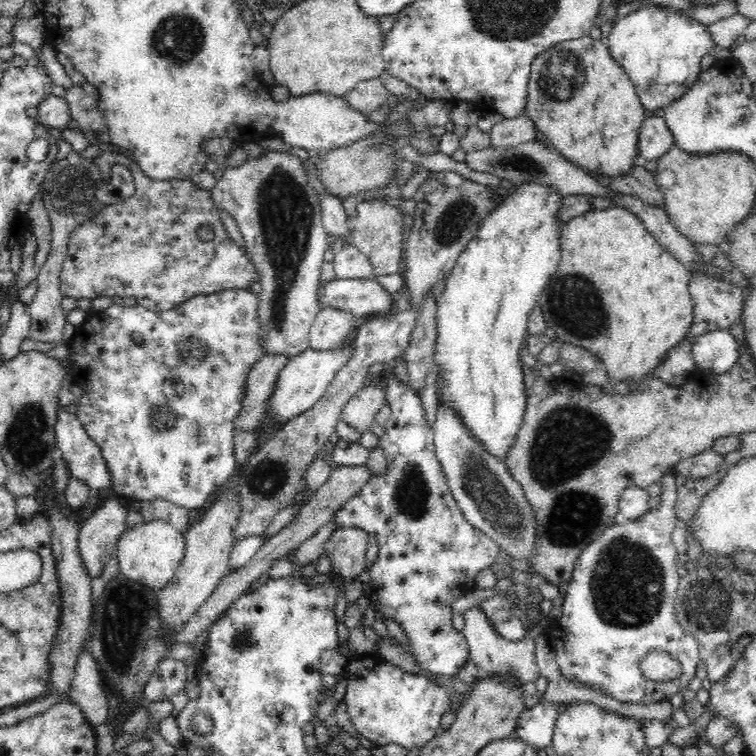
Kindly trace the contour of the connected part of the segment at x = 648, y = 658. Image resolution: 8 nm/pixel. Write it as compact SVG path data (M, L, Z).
M650 651L640 661L640 672L648 680L669 682L683 676L682 664L666 651Z

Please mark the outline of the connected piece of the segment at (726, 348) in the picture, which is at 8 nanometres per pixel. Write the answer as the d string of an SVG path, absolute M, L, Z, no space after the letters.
M714 330L697 336L693 340L692 356L697 370L711 374L727 373L738 362L740 342L726 330Z

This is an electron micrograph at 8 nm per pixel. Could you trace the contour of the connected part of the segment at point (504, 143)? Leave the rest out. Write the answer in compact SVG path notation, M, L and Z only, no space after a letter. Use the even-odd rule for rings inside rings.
M520 115L500 121L491 128L492 147L517 147L536 138L536 123L528 116Z

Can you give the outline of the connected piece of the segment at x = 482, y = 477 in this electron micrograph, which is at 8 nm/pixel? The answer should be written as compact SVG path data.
M438 392L438 412L436 412L435 423L433 424L434 431L434 444L436 447L436 455L438 456L438 461L442 464L445 475L447 476L447 483L449 484L451 493L455 501L458 503L458 508L462 511L462 514L465 516L465 519L469 521L474 528L477 528L478 531L483 532L486 536L490 537L496 544L499 546L499 550L504 550L506 554L509 554L512 558L518 558L518 560L530 560L530 556L534 554L534 548L536 548L536 542L538 542L538 527L536 527L536 518L534 518L534 507L528 503L526 495L524 495L524 489L518 481L514 480L514 477L510 474L508 467L505 462L490 455L485 448L482 442L478 442L474 438L470 431L465 427L465 424L462 422L462 419L457 415L457 412L454 412L451 408L447 408L441 400L439 400Z

